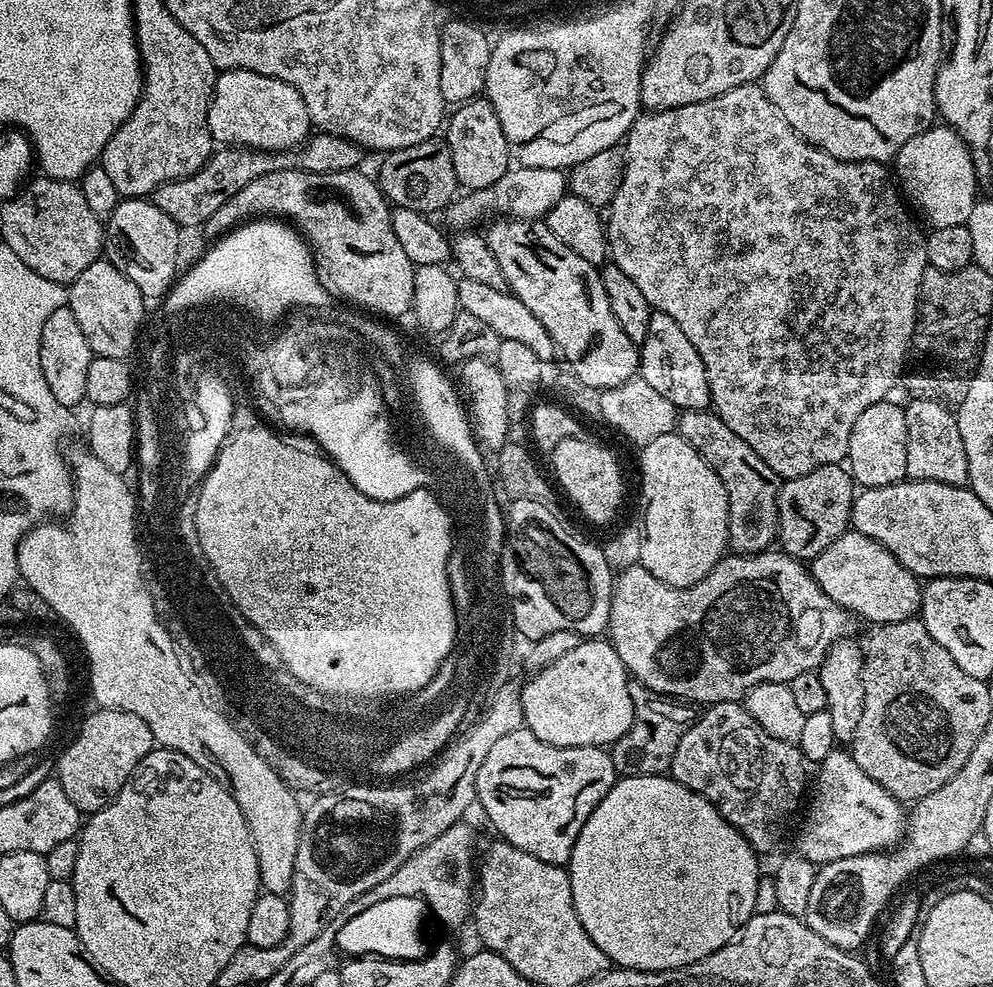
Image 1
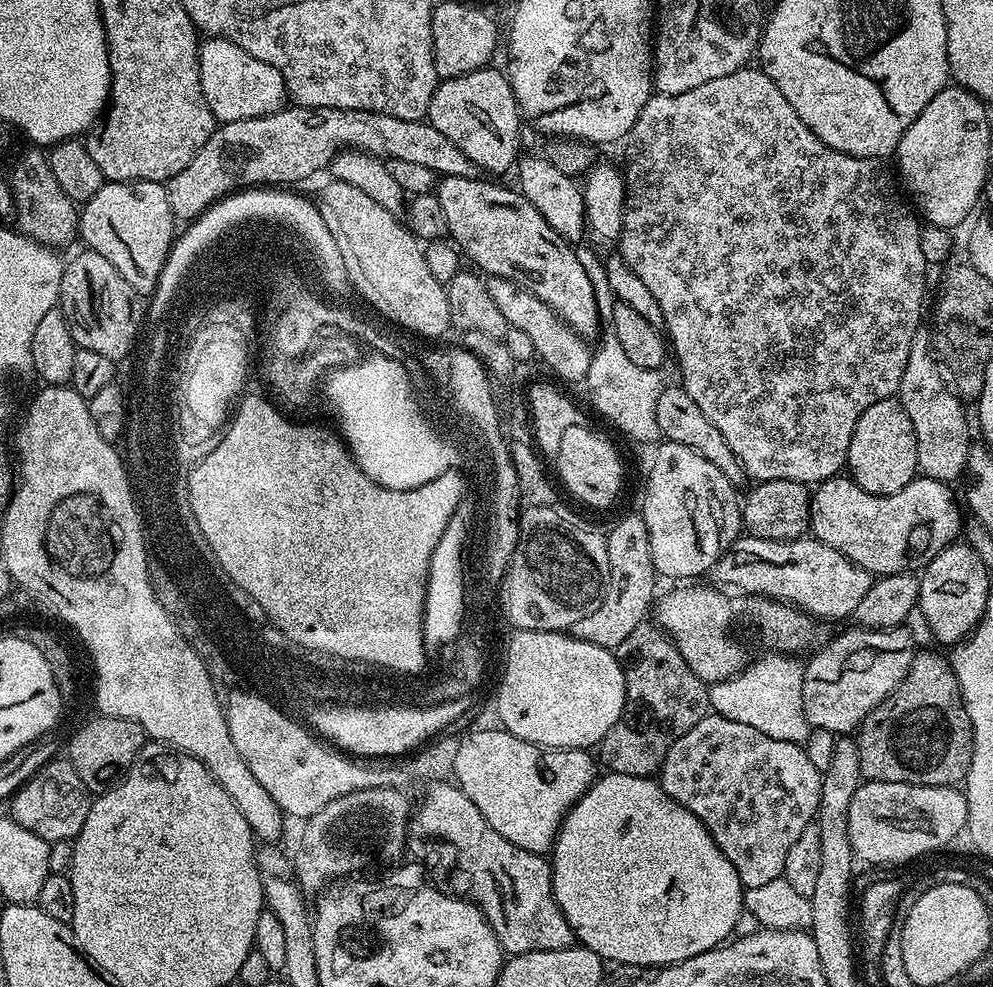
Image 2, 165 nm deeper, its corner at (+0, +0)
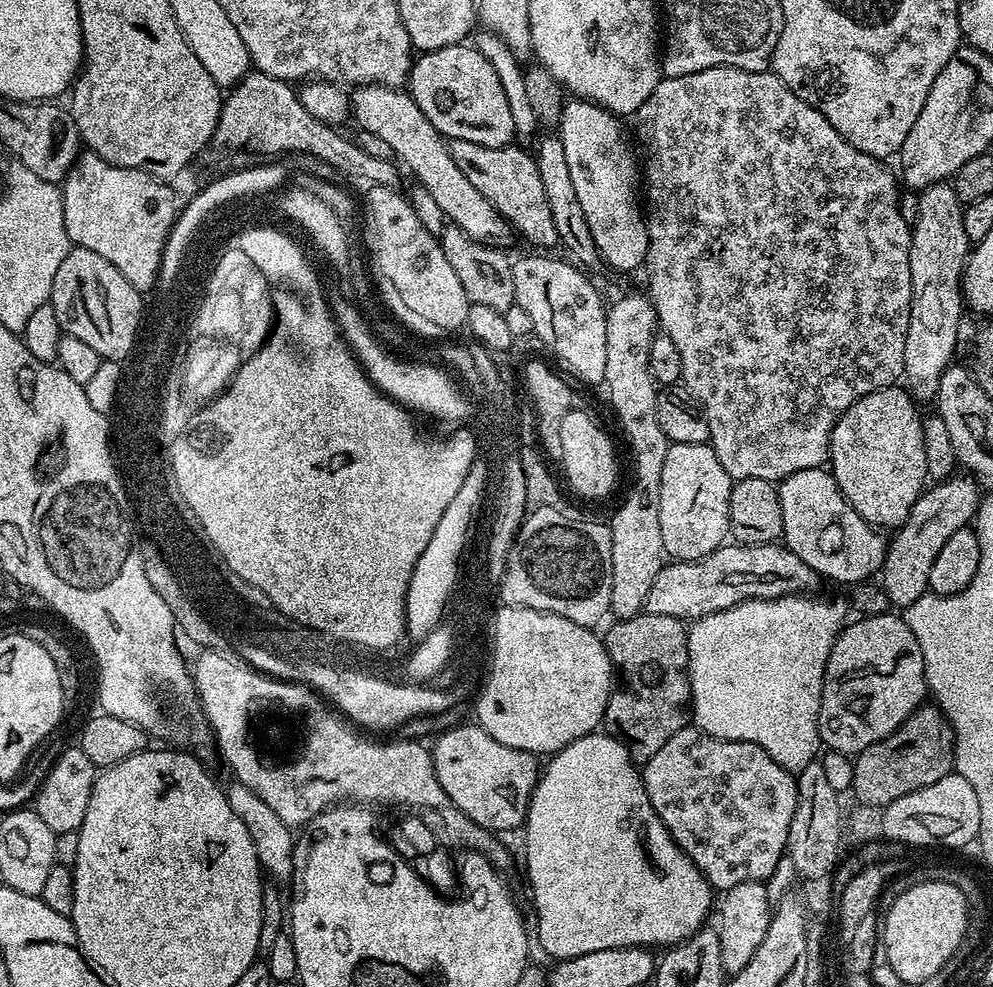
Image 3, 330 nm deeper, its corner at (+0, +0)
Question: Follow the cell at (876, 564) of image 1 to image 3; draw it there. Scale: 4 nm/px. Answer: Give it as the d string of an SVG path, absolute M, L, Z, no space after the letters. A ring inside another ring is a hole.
M725 542L706 554L701 560L678 560L665 563L664 569L654 578L654 586L650 586L650 594L646 594L644 603L646 611L650 614L666 614L685 622L695 622L704 616L726 610L743 600L773 600L779 596L789 594L804 594L818 583L818 577L806 562L798 558L783 543L775 544L737 544Z

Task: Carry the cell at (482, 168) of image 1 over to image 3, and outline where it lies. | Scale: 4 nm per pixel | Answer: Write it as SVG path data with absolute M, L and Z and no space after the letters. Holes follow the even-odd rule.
M471 43L442 46L433 52L421 52L413 59L406 81L407 91L418 102L418 110L426 114L449 141L478 142L478 146L504 147L513 143L516 131L502 82L494 74L494 66L478 54Z

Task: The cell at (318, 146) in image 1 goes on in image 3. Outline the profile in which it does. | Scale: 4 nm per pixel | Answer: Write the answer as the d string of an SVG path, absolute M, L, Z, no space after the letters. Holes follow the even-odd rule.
M465 140L451 141L450 147L458 170L462 170L462 174L466 174L470 186L474 186L474 190L478 190L478 194L486 197L519 235L520 232L524 235L526 243L533 244L536 247L533 249L536 250L552 250L552 247L557 247L558 230L554 230L554 218L550 214L550 205L546 202L546 190L542 186L542 178L538 175L536 157L529 149L528 152L524 149L527 147L517 146L515 143L506 144L502 148L478 146L478 142L466 142Z

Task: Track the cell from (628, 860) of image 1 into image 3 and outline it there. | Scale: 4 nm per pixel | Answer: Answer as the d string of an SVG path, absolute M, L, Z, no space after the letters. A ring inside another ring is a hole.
M593 734L591 736L583 736L578 738L574 742L570 742L561 750L561 752L555 753L551 757L552 760L549 764L545 763L543 765L542 771L540 773L539 780L536 781L536 789L532 792L532 801L528 803L528 818L524 821L522 825L522 833L524 832L524 864L528 867L528 884L532 887L532 904L536 907L536 932L534 928L534 936L540 939L540 948L545 952L546 955L552 956L553 961L558 960L569 960L570 958L578 958L582 954L594 954L598 950L610 950L611 948L647 948L649 950L659 950L667 949L669 946L674 944L680 944L684 940L689 940L695 932L700 931L701 928L705 927L706 921L704 920L708 916L708 911L713 911L714 908L714 896L712 900L712 895L714 895L714 889L711 884L709 884L708 879L702 875L698 870L698 866L694 866L692 859L686 855L678 845L674 842L674 838L666 830L666 826L662 822L662 818L658 818L658 814L654 810L654 806L650 806L650 798L646 794L644 789L644 781L642 779L642 772L639 767L629 757L626 755L626 749L624 743L615 736L610 736L607 734Z

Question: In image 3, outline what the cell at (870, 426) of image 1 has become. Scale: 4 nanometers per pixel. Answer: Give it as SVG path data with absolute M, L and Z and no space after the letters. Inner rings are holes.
M903 387L880 388L877 392L858 398L854 406L845 410L842 418L838 418L828 443L830 471L846 502L850 502L850 506L858 510L860 517L877 530L895 530L904 524L929 479L923 445L922 416L916 413L916 408L917 401Z

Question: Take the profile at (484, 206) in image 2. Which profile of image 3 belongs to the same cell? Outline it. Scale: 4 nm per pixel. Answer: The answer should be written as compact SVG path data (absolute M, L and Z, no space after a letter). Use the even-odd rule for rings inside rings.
M366 84L351 93L350 112L354 120L356 116L363 131L378 134L378 138L383 138L388 143L395 159L416 175L419 185L430 190L434 202L442 206L445 217L455 227L483 244L490 244L501 250L509 247L507 244L514 237L512 225L506 218L502 218L500 211L486 197L478 194L474 186L470 186L466 174L462 174L462 170L458 170L454 162L449 141L430 123L430 118L426 118L426 114L418 110L418 102L414 102L411 94L396 86Z

